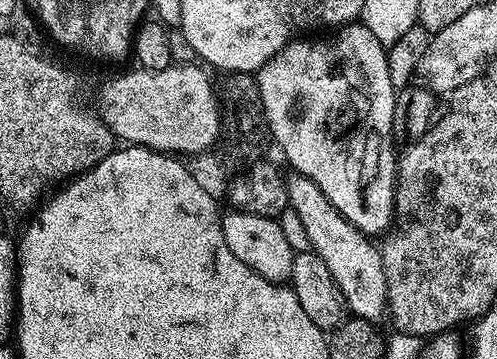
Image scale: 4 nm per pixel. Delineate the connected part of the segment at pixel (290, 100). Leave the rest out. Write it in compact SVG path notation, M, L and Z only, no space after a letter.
M354 21L340 28L339 33L334 35L337 35L334 39L305 37L300 41L290 43L274 59L264 63L260 71L256 72L257 93L261 101L261 107L265 110L265 119L269 122L269 134L272 142L276 146L277 143L281 146L282 153L285 154L286 159L294 166L293 169L298 174L305 175L311 181L315 181L315 185L319 185L319 189L327 197L327 201L331 201L331 205L335 205L335 209L339 209L339 213L343 213L345 220L351 225L355 225L355 229L359 229L363 234L370 237L381 237L395 223L397 160L399 158L398 148L393 148L393 145L395 146L393 133L395 122L393 114L395 113L397 95L395 94L394 87L391 85L391 77L387 73L387 47L386 44L380 43L375 37L375 33L371 33L371 29L365 27L365 24L360 21Z

